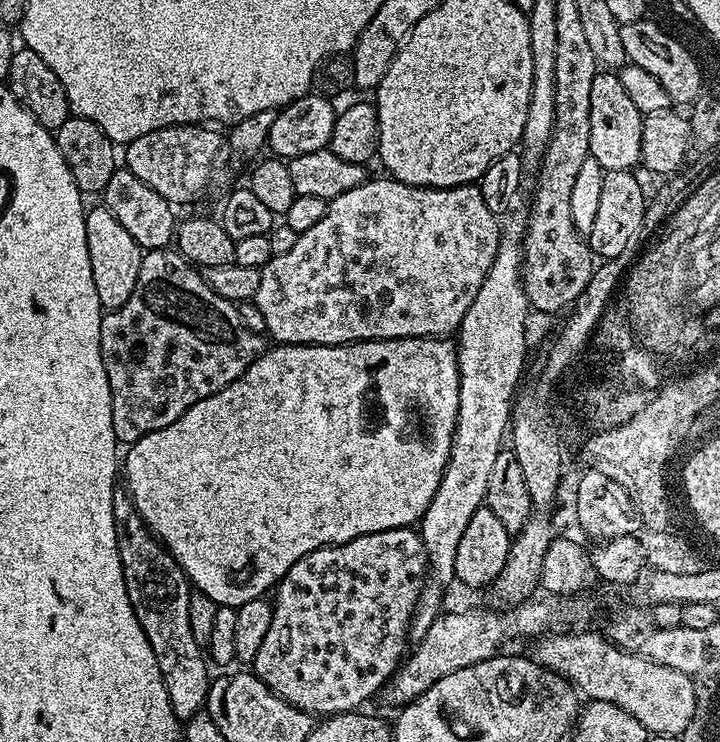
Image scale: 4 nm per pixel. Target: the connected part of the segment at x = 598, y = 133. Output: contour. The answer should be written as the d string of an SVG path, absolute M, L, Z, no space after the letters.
M612 70L597 71L590 85L590 146L588 154L604 167L605 172L632 170L641 163L643 126L645 117L634 106L626 86Z

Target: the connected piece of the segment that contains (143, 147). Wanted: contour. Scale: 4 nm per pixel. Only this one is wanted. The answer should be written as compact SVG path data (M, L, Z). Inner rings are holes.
M175 124L166 126L158 130L150 130L150 134L142 134L142 138L134 138L122 152L122 164L129 172L134 174L134 178L142 178L150 190L158 190L162 198L166 198L173 206L188 204L191 200L196 200L204 192L204 187L208 184L208 179L212 176L212 163L216 160L216 155L222 152L222 136L215 132L215 127L204 124Z

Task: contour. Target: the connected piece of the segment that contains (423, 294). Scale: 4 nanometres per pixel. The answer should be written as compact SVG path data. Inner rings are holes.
M365 179L364 183L354 186L354 190L346 190L328 201L328 212L322 222L299 233L294 242L294 250L273 256L270 263L260 269L254 302L266 318L267 335L273 336L276 344L350 344L357 340L397 340L411 336L444 338L459 329L466 310L470 310L470 302L478 298L478 290L494 262L501 230L497 216L488 209L486 202L482 202L482 194L476 184L463 184L457 188L419 188L400 180L383 179Z

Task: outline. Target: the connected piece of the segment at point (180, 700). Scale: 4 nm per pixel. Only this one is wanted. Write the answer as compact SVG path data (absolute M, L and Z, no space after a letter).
M117 490L114 494L114 522L118 558L122 562L122 574L126 578L126 594L130 594L134 614L154 650L170 706L181 722L187 722L205 707L210 683L205 649L194 640L190 628L193 593L190 591L188 577L180 568L179 562L160 543L160 539L148 529L127 491Z

